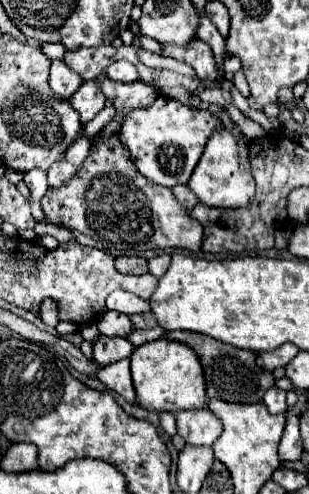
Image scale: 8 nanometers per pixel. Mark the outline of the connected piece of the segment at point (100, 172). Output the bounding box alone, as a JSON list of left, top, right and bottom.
[42,136,202,254]

